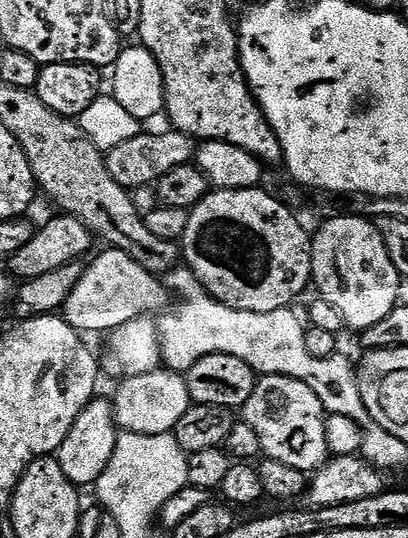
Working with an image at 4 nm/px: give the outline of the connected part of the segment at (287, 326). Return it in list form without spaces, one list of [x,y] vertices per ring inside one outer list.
[[[193,277],[176,280],[174,287],[182,300],[178,307],[171,306],[156,319],[162,362],[169,370],[185,373],[192,369],[192,365],[196,365],[196,361],[209,355],[240,357],[259,376],[287,375],[304,381],[304,385],[308,385],[308,389],[320,397],[322,408],[329,414],[352,417],[352,421],[361,424],[367,422],[366,406],[360,397],[355,364],[349,363],[342,353],[327,359],[312,357],[304,345],[306,327],[303,320],[302,323],[298,320],[294,309],[272,313],[237,311],[219,299],[212,298],[206,288]]]

